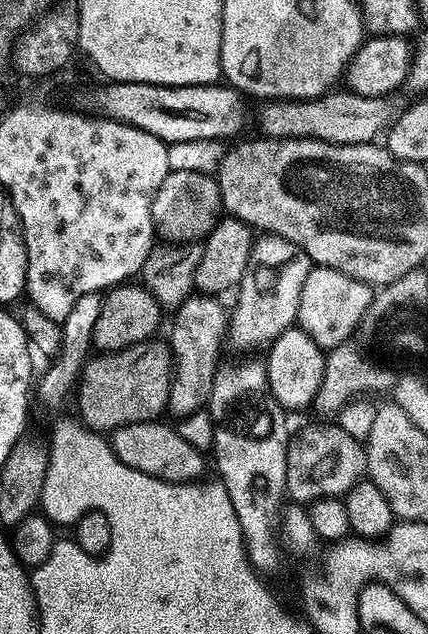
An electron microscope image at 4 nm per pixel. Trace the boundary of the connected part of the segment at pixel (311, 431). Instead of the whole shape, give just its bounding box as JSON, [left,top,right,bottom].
[286,422,368,505]

